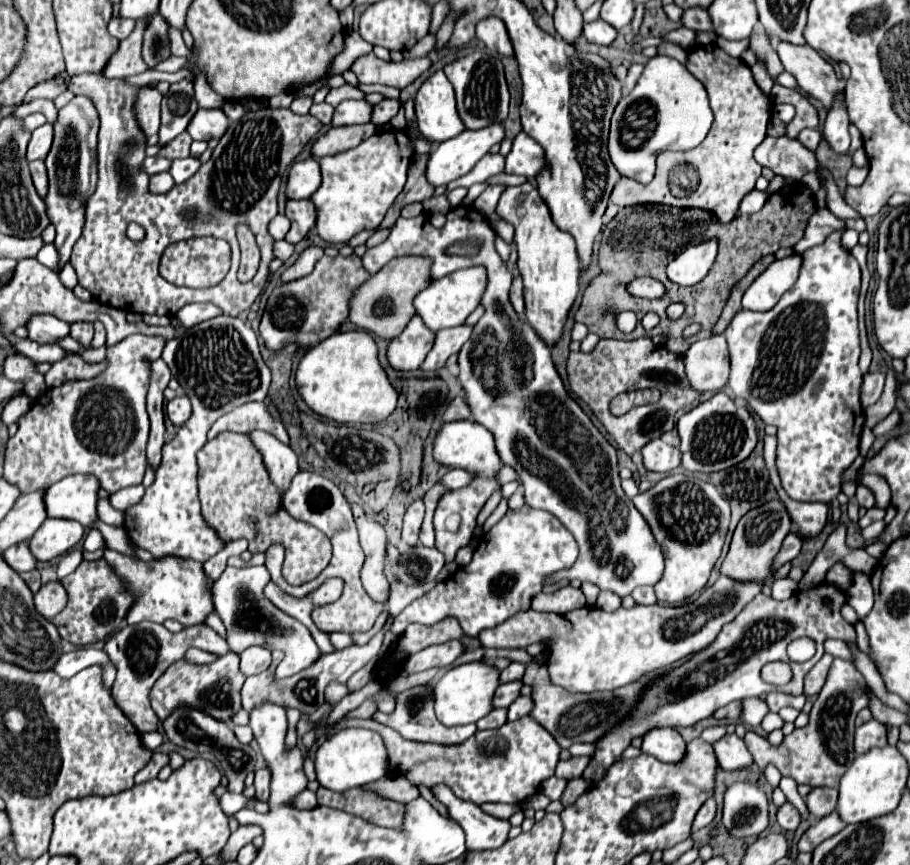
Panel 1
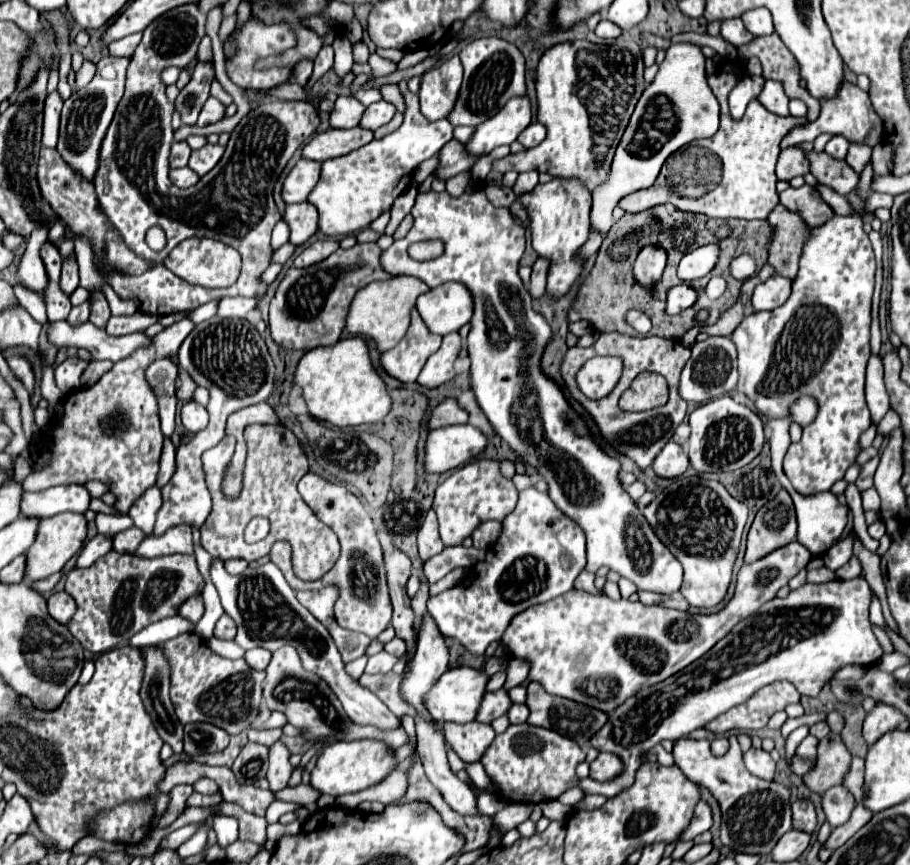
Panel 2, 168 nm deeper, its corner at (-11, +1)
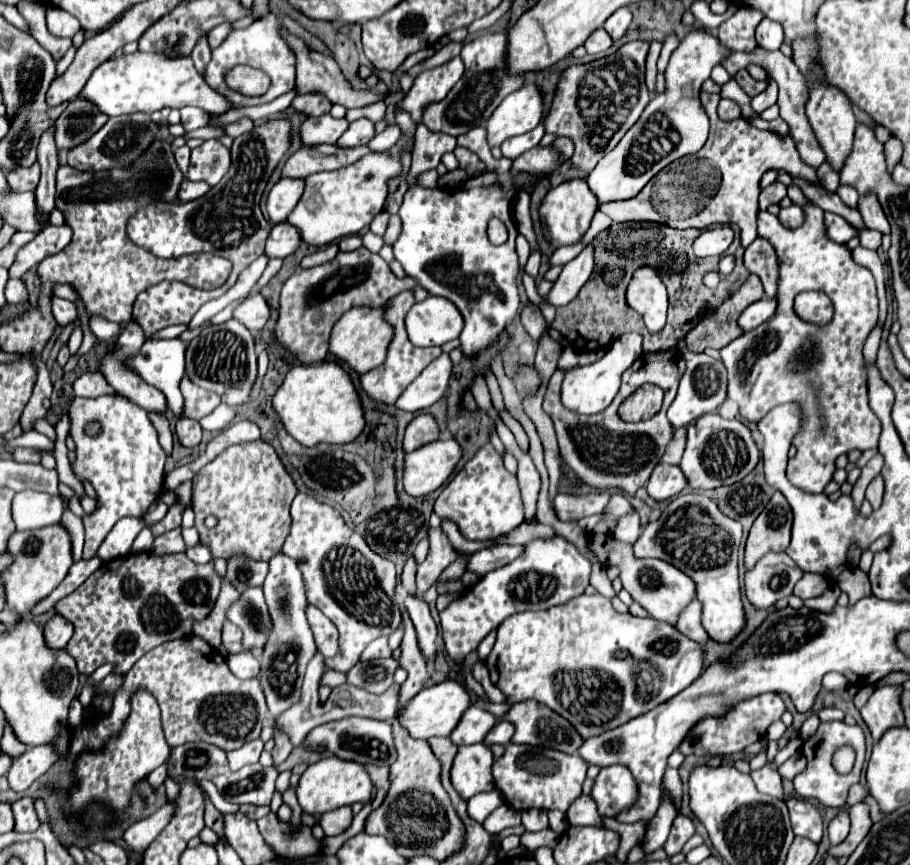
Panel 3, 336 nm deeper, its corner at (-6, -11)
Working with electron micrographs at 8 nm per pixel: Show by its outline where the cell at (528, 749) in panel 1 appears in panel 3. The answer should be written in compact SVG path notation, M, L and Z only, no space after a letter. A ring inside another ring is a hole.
M509 743L503 757L495 759L493 763L493 781L497 791L503 793L505 801L517 811L559 809L565 813L567 807L581 795L587 767L589 765L579 755L567 755L547 747Z

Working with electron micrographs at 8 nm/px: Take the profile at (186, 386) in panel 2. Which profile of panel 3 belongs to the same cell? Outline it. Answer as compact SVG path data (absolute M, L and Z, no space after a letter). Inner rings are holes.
M187 377L181 379L181 393L183 393L183 415L191 417L191 419L201 419L205 415L209 415L219 403L221 399L215 393L209 393L197 385L193 385Z

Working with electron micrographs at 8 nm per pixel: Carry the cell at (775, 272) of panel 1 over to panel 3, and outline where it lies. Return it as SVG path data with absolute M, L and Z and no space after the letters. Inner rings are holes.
M763 297L763 299L755 301L753 305L749 305L749 307L741 313L741 317L739 317L741 329L743 329L743 331L755 329L757 325L765 323L767 319L771 319L773 313L775 313L775 309L777 309L777 301L775 301L775 299L765 299L765 297Z

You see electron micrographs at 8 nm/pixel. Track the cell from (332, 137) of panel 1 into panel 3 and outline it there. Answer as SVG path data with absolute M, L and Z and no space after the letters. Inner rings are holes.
M303 145L297 153L293 153L285 167L283 177L309 177L321 171L335 171L351 165L361 155L367 155L369 147L339 147L339 145Z

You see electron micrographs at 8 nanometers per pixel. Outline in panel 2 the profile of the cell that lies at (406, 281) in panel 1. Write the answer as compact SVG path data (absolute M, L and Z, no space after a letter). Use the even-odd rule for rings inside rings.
M396 275L388 281L370 283L356 293L344 329L354 337L370 337L376 343L376 349L384 353L398 345L410 325L410 309L416 305L416 297L426 293L428 289L430 287L424 281L408 275Z

